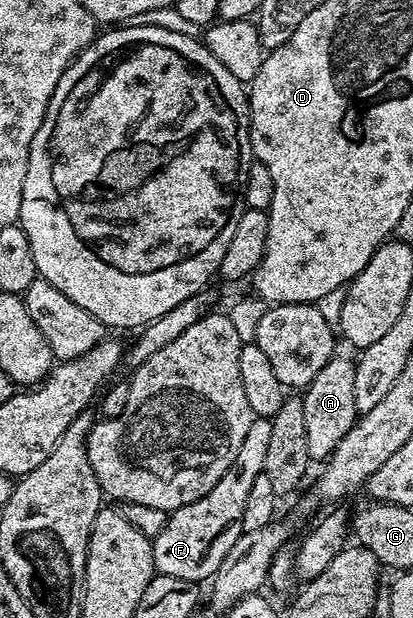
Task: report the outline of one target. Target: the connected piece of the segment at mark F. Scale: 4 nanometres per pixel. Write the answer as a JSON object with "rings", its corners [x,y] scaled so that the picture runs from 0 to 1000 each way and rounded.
{"rings":[[[615,676],[608,694],[598,694],[598,707],[588,707],[588,722],[559,746],[559,759],[530,772],[521,791],[482,811],[462,811],[462,817],[443,817],[424,824],[402,838],[395,856],[370,874],[370,921],[383,930],[433,934],[443,940],[484,945],[487,937],[513,939],[540,914],[550,895],[579,875],[588,864],[584,838],[588,837],[588,816],[598,812],[608,783],[617,772],[637,767],[646,746],[646,718],[656,714],[659,678]]]}

